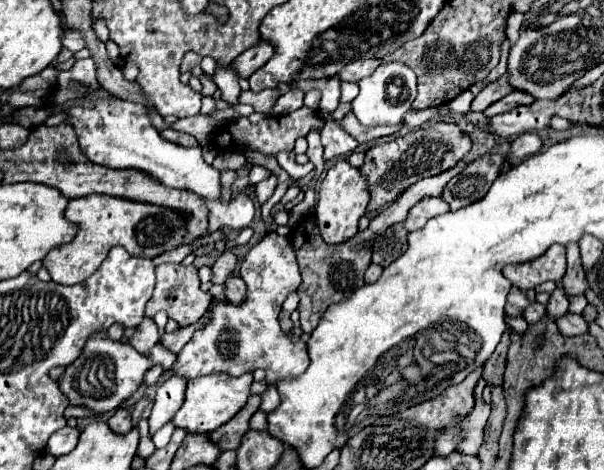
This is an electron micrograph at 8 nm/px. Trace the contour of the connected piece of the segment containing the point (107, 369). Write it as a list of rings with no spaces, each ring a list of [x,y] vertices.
[[[97,332],[83,346],[79,360],[65,366],[65,372],[61,374],[57,384],[59,390],[67,396],[71,406],[85,406],[93,414],[101,416],[117,410],[121,402],[131,398],[131,394],[143,384],[143,378],[149,368],[153,368],[155,364],[169,368],[173,362],[175,362],[175,354],[171,354],[159,344],[153,346],[149,354],[139,354],[131,344],[115,342],[107,336],[107,332]]]

